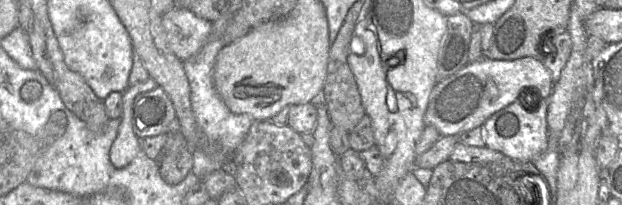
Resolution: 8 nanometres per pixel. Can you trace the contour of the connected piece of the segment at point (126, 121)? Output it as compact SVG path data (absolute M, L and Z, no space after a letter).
M151 77L136 85L129 85L122 93L122 113L115 140L113 141L109 158L115 168L128 165L139 153L141 140L132 126L132 107L136 95L153 90L157 83Z

